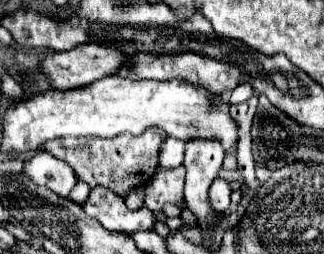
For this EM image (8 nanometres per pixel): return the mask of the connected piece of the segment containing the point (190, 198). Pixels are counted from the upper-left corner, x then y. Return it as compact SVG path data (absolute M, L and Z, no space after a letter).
M197 140L197 142L187 142L187 152L185 152L185 168L187 168L187 178L185 178L185 202L187 208L195 214L195 222L201 230L201 234L205 238L211 238L213 232L221 226L223 218L219 218L219 212L215 212L211 208L209 202L209 186L213 182L213 178L219 174L221 164L223 164L223 156L225 152L221 150L219 142L205 142L205 140Z

